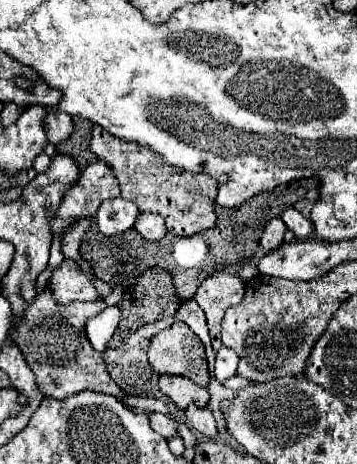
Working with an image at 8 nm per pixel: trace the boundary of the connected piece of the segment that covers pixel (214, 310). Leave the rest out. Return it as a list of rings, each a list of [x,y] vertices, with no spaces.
[[[225,270],[215,272],[213,277],[207,277],[199,287],[193,299],[199,303],[207,317],[207,327],[211,335],[213,349],[221,347],[221,321],[229,305],[237,305],[243,301],[245,285],[237,275],[231,275]]]

